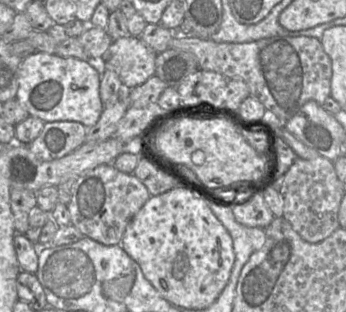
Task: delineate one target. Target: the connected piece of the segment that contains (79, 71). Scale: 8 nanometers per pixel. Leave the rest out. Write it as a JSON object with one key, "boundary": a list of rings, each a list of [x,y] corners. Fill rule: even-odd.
{"boundary":[[[36,51],[23,58],[19,65],[16,99],[30,116],[44,122],[75,121],[92,127],[104,109],[100,81],[100,74],[87,61]]]}

